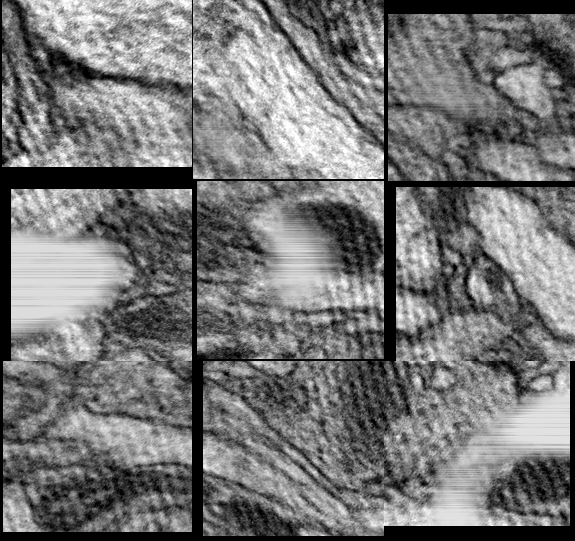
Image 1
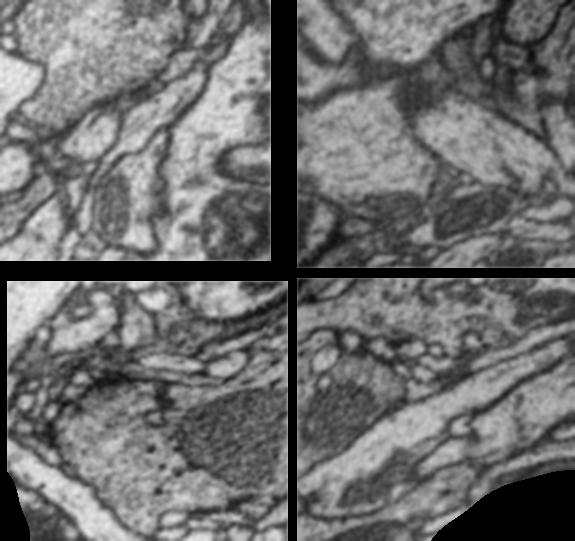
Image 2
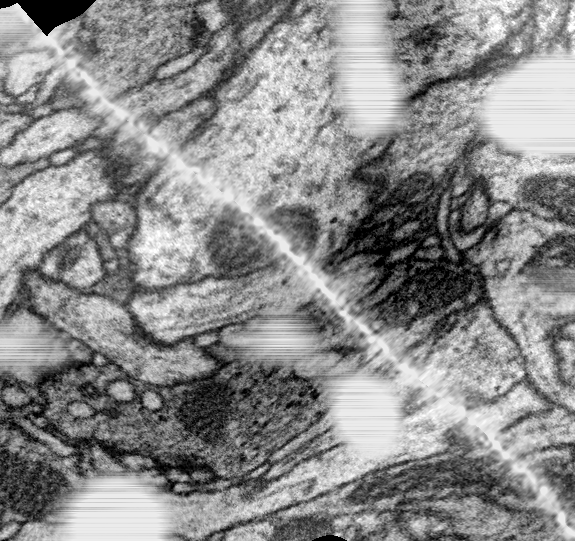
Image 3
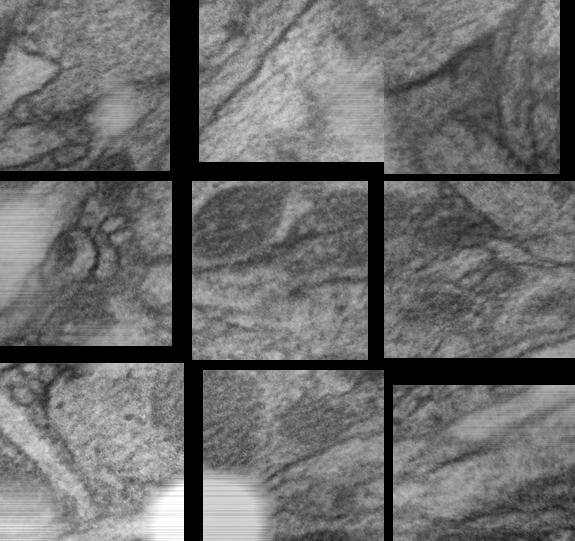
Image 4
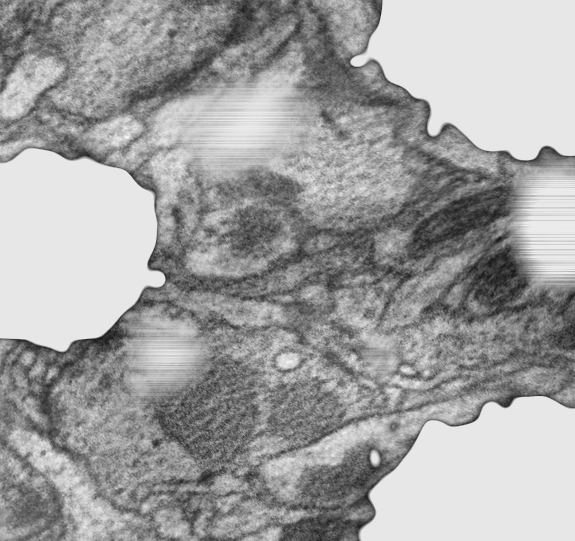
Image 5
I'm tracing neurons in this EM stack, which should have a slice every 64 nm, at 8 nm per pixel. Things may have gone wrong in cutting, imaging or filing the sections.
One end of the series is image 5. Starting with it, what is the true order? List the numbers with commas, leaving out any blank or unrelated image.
5, 2, 4, 1, 3

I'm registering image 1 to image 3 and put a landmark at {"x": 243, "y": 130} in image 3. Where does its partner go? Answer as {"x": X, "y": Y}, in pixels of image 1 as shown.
{"x": 337, "y": 142}

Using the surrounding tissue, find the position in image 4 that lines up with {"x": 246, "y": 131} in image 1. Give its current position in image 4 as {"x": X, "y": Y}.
{"x": 331, "y": 114}

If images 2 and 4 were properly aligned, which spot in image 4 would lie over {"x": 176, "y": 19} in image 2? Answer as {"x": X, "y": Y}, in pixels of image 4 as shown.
{"x": 238, "y": 4}

